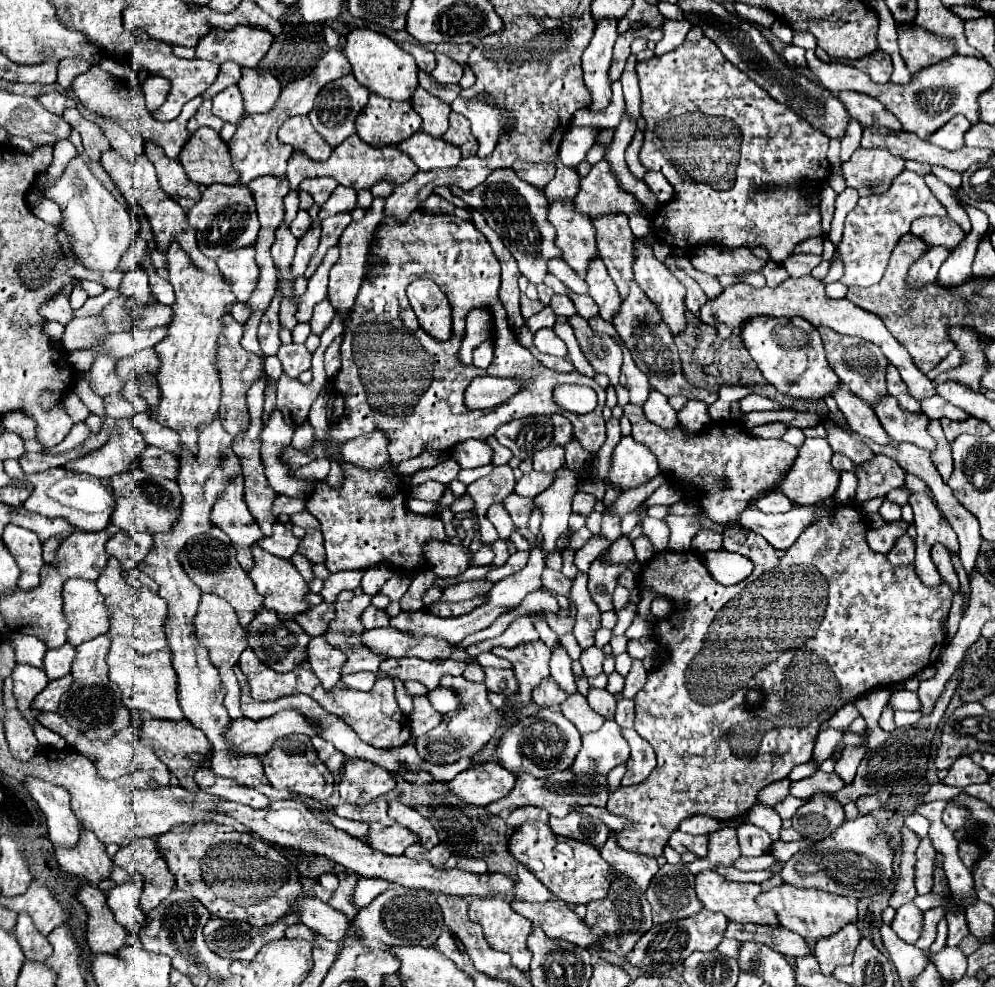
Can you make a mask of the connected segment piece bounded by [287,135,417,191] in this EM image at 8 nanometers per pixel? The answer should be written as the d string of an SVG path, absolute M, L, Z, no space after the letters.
M351 135L333 149L333 153L327 161L313 161L303 151L299 151L299 149L293 151L289 165L287 165L287 179L289 179L291 189L297 189L299 183L307 177L327 175L327 177L333 177L337 183L341 183L345 187L353 187L355 191L359 191L359 189L369 189L373 183L377 183L381 179L389 179L395 185L401 185L407 179L411 179L415 175L415 171L417 171L417 167L413 163L413 159L403 155L397 145L373 147L371 143L363 143L359 139L359 135Z

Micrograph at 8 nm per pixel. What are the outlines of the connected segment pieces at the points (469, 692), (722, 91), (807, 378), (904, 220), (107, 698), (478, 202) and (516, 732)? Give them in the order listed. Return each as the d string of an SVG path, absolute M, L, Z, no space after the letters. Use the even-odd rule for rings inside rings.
M443 677L441 687L451 689L457 695L459 709L453 717L445 717L433 731L415 739L415 747L419 755L431 763L447 763L447 761L451 763L457 761L459 757L473 757L487 745L493 733L503 727L503 721L497 709L491 705L485 685L465 681L463 677Z
M705 35L695 43L685 39L671 53L665 53L661 57L653 57L649 61L637 63L637 75L639 75L639 87L641 87L641 115L645 119L645 141L643 141L639 159L647 169L661 171L667 177L667 181L673 185L673 189L677 191L675 199L661 205L661 209L653 217L653 229L655 229L655 235L659 239L669 243L671 247L677 245L681 249L691 249L693 245L699 245L699 243L717 243L717 245L725 245L725 247L741 247L741 245L757 247L757 245L761 245L769 251L769 255L775 263L781 263L783 259L787 259L791 255L793 247L799 245L801 241L805 241L809 237L823 237L819 203L815 205L807 199L805 185L811 185L811 187L821 185L831 173L831 167L829 167L829 161L827 161L829 137L825 133L821 133L819 129L809 125L805 119L801 119L787 105L781 105L765 89L761 89L757 83L747 79L747 75L743 71L739 71L733 63L729 63L723 57L723 53L719 51L719 47Z
M755 315L743 323L741 339L761 369L763 377L785 395L805 401L823 399L825 395L831 395L831 391L839 385L839 377L831 371L825 359L819 331L809 323L793 323L789 317Z
M909 169L899 173L899 177L895 177L895 181L885 193L861 197L857 207L845 219L843 239L837 247L837 253L845 263L845 275L841 281L847 287L871 287L879 283L887 269L889 255L895 243L899 241L899 237L909 233L911 221L927 215L943 217L947 213L941 207L941 203L935 199L935 195L929 191L923 177Z
M105 633L77 647L77 657L71 669L75 683L67 691L71 695L63 695L59 703L59 715L63 715L63 719L67 719L71 727L83 731L91 741L109 739L115 731L121 731L131 719L131 711L123 707L121 689L115 683L111 683L107 677L109 665L105 663L105 655L109 651L109 645L111 645L111 637Z
M495 169L485 183L471 191L461 191L459 187L449 187L453 195L461 197L469 207L475 207L483 213L487 225L501 237L503 245L509 249L509 253L515 257L521 275L525 275L531 283L539 285L543 283L545 275L549 273L547 263L553 257L561 257L563 251L555 245L555 229L547 221L547 197L541 189L525 183L517 177L517 173L507 169Z
M541 709L537 715L521 719L517 725L507 729L497 747L497 761L503 769L519 775L529 773L533 777L549 777L557 771L571 767L575 755L581 747L581 735L575 725L561 713L551 709Z

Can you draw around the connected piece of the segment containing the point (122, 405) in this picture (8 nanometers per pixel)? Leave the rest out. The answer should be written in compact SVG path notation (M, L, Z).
M111 393L111 395L105 395L105 407L107 407L109 417L113 417L113 419L123 419L123 417L129 419L135 413L147 411L149 403L143 397L135 397L135 403L133 403L133 401L127 401L123 393Z

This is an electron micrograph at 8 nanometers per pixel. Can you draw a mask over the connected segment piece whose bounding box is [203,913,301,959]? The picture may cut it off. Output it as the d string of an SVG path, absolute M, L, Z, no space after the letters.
M291 913L283 919L283 923L275 923L275 927L255 929L247 923L231 923L219 917L211 917L203 929L207 947L219 957L227 959L255 959L259 949L275 939L285 937L285 929L289 925L299 923L299 915Z

